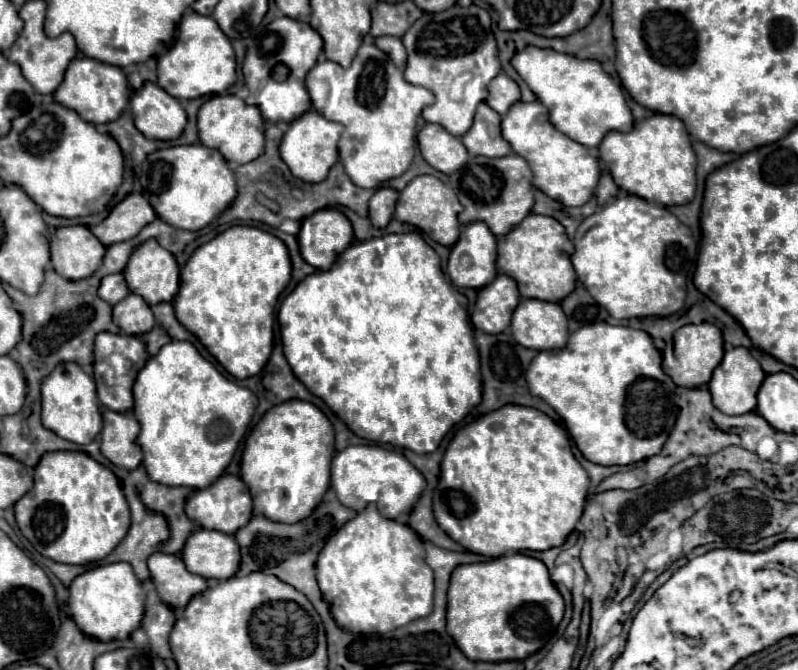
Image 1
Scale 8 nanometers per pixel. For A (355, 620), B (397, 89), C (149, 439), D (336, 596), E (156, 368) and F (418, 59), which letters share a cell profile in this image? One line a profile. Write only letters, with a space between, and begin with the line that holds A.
A D
B
C E
F

